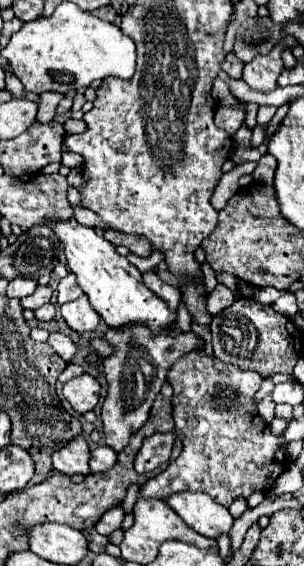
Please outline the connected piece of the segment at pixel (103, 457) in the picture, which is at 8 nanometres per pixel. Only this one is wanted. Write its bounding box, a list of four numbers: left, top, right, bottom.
[90,444,118,474]

